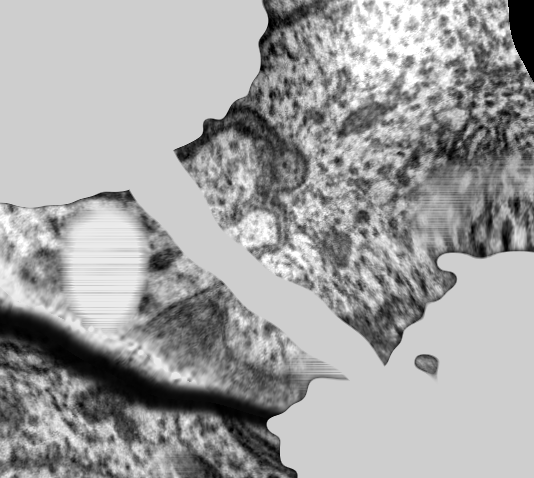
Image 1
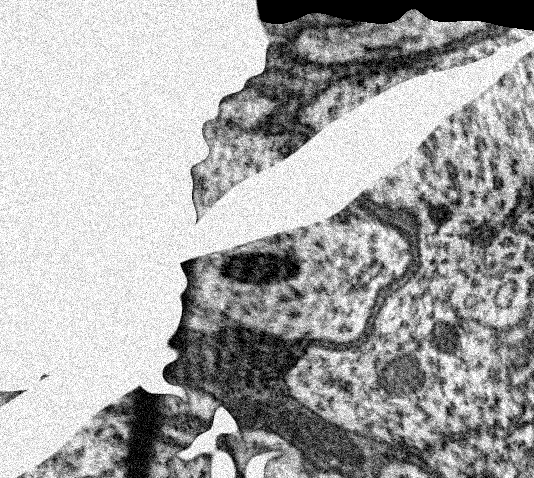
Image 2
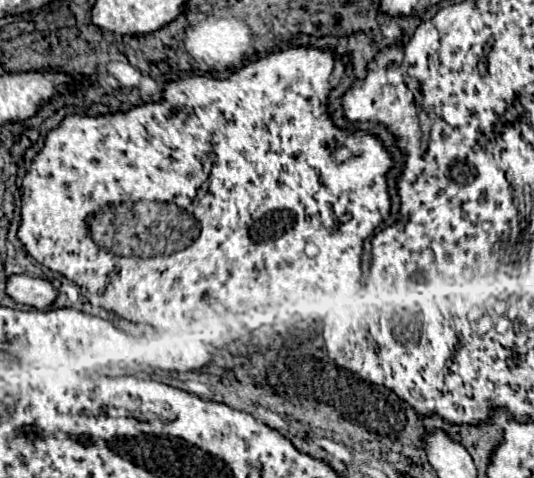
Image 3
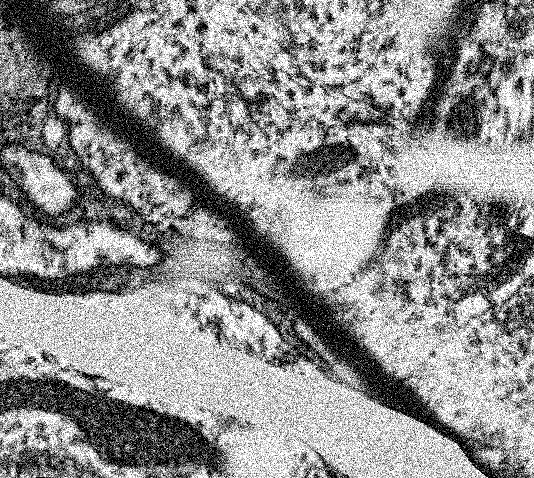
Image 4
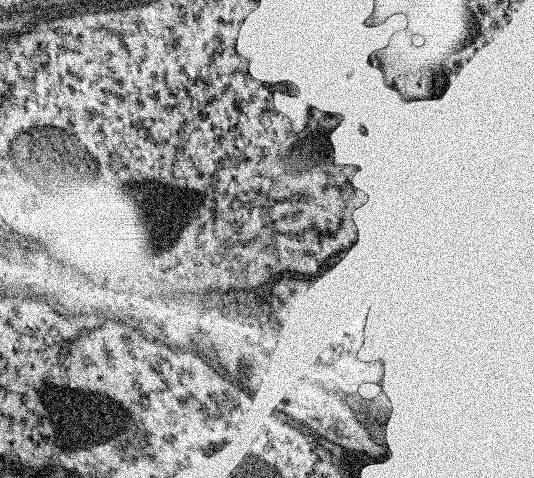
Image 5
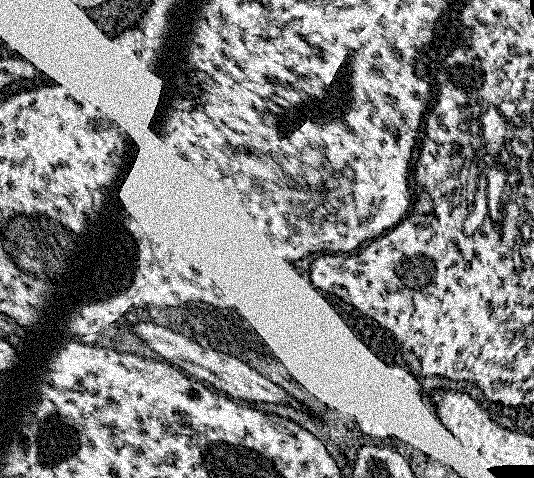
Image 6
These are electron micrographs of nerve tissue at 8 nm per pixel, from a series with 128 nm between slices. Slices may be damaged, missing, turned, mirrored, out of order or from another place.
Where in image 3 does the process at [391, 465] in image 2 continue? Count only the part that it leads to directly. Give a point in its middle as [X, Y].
[455, 466]

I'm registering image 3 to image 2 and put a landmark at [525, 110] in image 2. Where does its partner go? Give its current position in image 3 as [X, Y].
[482, 37]

